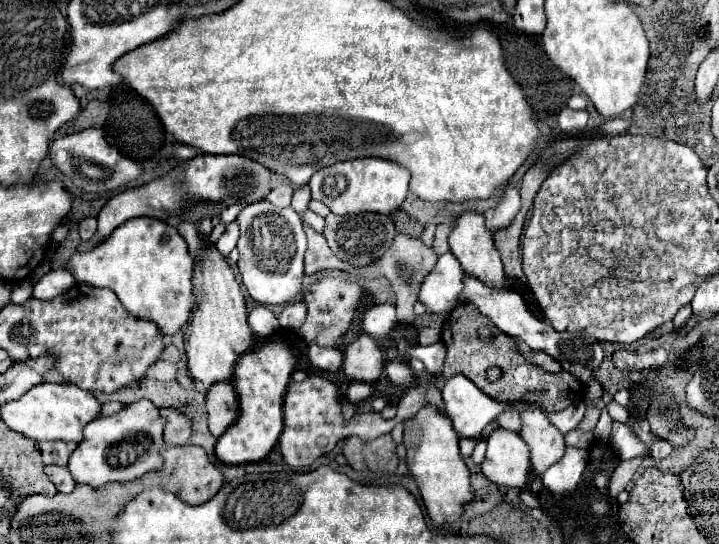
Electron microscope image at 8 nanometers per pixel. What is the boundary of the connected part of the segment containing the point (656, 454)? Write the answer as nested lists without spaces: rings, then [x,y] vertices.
[[[656,440],[652,444],[652,448],[650,448],[650,456],[654,460],[664,460],[664,458],[670,456],[670,452],[672,452],[672,444],[670,442],[664,442],[664,440]]]

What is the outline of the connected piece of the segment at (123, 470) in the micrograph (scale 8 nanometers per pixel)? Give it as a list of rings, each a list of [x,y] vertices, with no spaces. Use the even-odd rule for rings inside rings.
[[[146,398],[124,406],[112,416],[94,418],[84,426],[84,438],[72,452],[68,470],[78,484],[88,484],[92,488],[100,488],[110,482],[128,482],[150,470],[158,470],[160,448],[164,448],[162,428],[164,422],[160,422],[158,408]]]

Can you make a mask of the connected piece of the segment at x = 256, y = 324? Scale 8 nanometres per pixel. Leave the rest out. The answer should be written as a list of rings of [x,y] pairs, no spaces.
[[[266,306],[252,308],[250,314],[248,314],[248,322],[250,322],[252,330],[256,332],[256,336],[260,336],[260,338],[270,336],[274,330],[280,328],[276,314],[270,308],[266,308]]]

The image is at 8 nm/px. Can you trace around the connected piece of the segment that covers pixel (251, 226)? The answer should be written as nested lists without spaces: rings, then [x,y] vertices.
[[[260,200],[246,206],[236,220],[240,224],[238,268],[248,294],[260,304],[294,302],[302,292],[306,252],[306,234],[298,214],[292,208],[276,210],[268,200]]]

